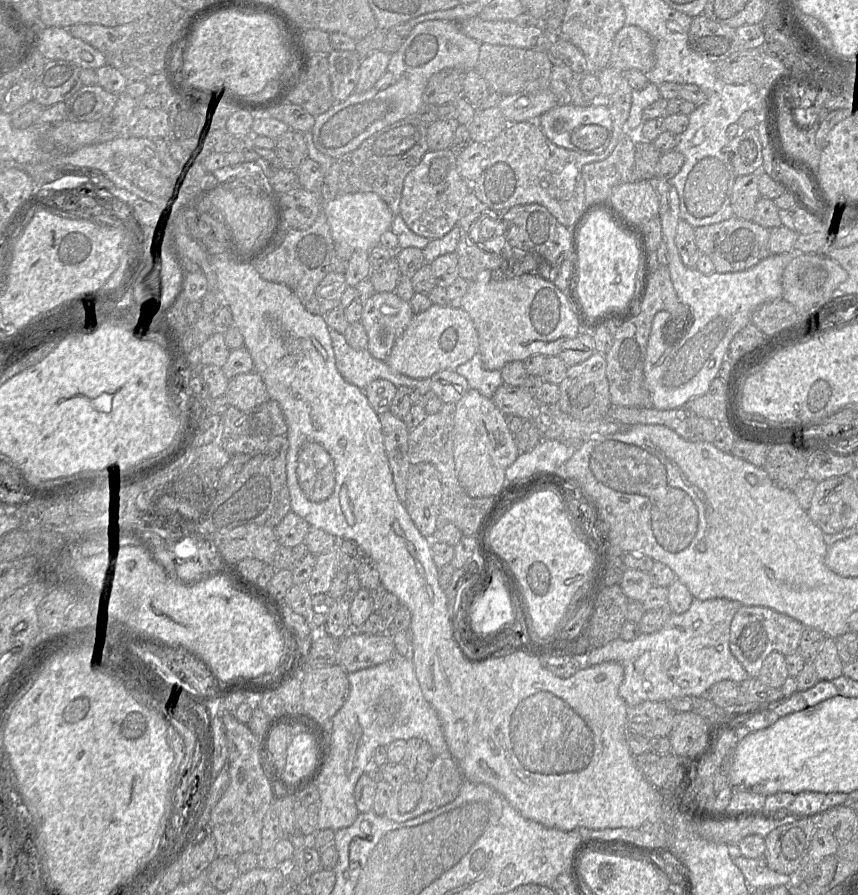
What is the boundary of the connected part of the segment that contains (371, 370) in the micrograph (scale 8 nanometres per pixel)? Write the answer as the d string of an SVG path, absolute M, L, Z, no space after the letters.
M329 329L332 348L335 356L336 367L341 376L350 384L355 385L362 391L376 379L385 379L392 382L396 387L409 387L417 390L421 396L428 392L430 389L429 379L416 379L408 376L393 372L385 361L374 358L367 349L355 350L345 340L343 334L338 333L334 329Z

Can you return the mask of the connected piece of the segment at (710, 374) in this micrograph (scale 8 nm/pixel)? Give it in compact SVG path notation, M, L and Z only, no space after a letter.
M652 179L649 181L653 181L655 190L658 194L659 197L659 218L661 221L661 226L662 226L662 239L665 242L667 246L667 251L668 251L668 268L672 280L672 284L674 286L674 289L677 293L677 296L682 304L688 307L690 311L690 319L678 319L678 320L673 320L671 314L668 311L659 311L652 323L652 328L647 344L647 350L646 350L646 359L645 359L645 364L644 364L644 379L646 382L647 389L650 391L651 396L652 396L652 401L653 401L653 408L658 409L658 410L671 410L671 409L676 409L676 408L682 408L686 405L686 403L696 397L704 395L710 388L710 385L712 381L718 377L720 367L722 365L722 362L725 360L727 357L727 351L728 347L730 345L730 342L732 341L733 337L741 330L743 329L746 325L748 325L751 322L751 317L752 313L762 304L766 302L771 302L774 301L775 299L782 299L783 297L783 287L782 287L782 275L784 272L784 269L788 266L788 264L799 254L803 253L798 253L795 251L790 251L787 253L783 254L770 254L768 257L764 258L761 260L759 263L754 265L753 267L743 270L743 271L736 271L736 272L726 272L726 273L718 273L714 272L712 274L703 274L699 272L696 268L689 268L683 264L681 261L676 243L675 243L675 237L676 237L676 232L677 232L677 226L678 222L680 220L679 217L679 212L680 212L680 201L679 201L679 196L677 193L677 190L675 187L670 184L668 180L664 179Z

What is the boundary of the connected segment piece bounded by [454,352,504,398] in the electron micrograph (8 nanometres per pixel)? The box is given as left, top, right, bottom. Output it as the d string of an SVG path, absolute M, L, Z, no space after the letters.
M478 352L454 371L466 378L470 389L477 390L487 398L491 398L498 387L504 383L499 370L483 368L481 355Z

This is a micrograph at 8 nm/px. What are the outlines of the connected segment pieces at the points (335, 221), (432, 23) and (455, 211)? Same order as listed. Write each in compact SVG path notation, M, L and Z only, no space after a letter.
M372 192L350 193L324 202L325 214L334 243L345 243L353 250L370 251L381 235L391 229L395 214L387 203Z
M427 20L416 25L399 48L390 55L385 73L374 86L363 93L352 93L346 100L335 102L323 114L315 116L311 129L315 147L322 153L336 159L357 149L366 139L381 129L398 121L415 115L424 105L422 95L432 75L446 69L454 68L467 72L476 68L481 44L465 35L456 22L445 20Z
M450 149L429 150L403 182L399 214L410 230L430 240L443 237L458 225L463 200L471 192L471 183L458 172L457 155Z

